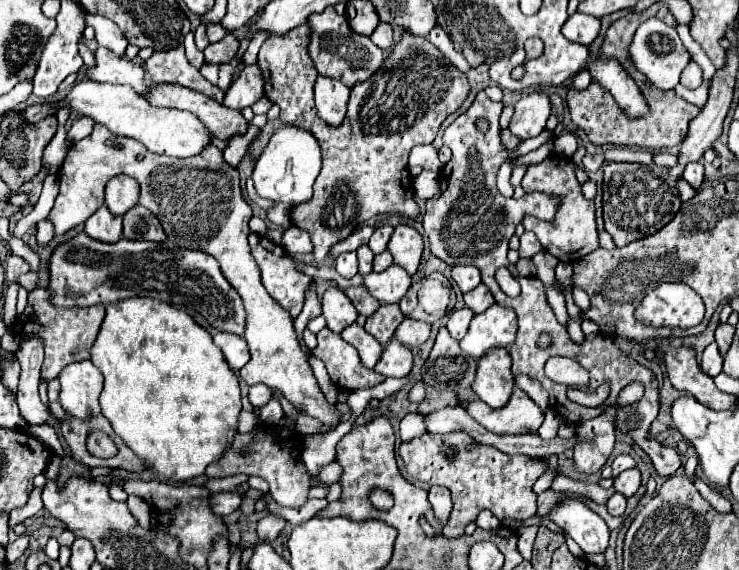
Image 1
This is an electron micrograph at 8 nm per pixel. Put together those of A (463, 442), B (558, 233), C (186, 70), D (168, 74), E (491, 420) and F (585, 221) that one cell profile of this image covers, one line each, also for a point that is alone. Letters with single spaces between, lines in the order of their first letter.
A
B F
C D
E

